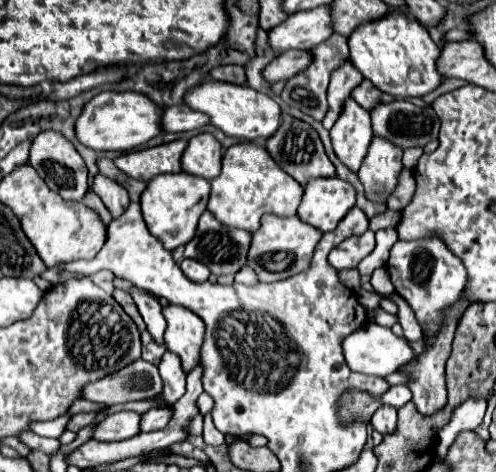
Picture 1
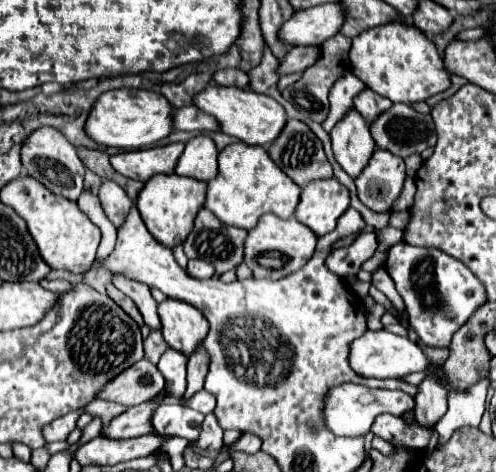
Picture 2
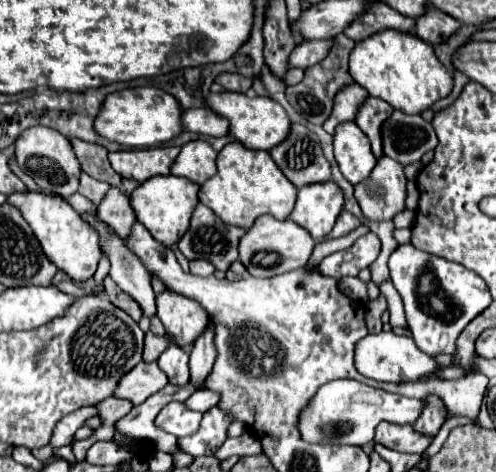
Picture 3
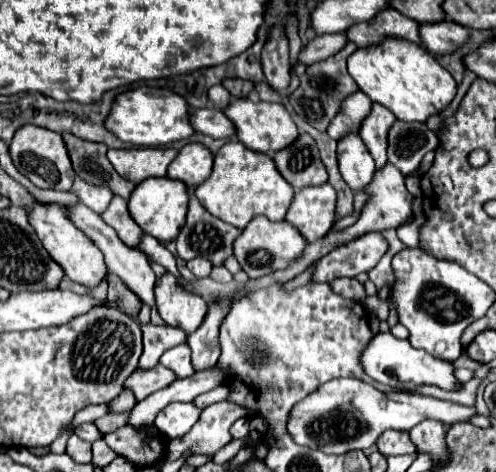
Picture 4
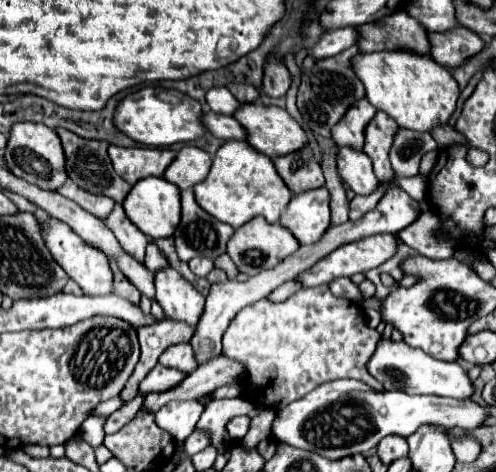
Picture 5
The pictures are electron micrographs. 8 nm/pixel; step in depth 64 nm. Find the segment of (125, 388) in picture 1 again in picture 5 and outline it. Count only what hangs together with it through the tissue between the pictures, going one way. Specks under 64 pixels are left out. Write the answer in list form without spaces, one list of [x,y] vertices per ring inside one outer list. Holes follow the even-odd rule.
[[[156,364],[148,372],[148,376],[140,382],[138,394],[146,396],[148,392],[164,392],[164,390],[176,386],[182,378],[184,378],[184,372],[176,372],[174,368],[166,368],[162,364]]]

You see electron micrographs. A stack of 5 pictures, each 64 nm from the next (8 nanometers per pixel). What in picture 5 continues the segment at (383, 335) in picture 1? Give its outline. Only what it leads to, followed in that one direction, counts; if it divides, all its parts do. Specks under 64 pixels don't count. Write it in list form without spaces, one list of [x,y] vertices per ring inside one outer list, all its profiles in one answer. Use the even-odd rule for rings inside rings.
[[[380,338],[376,352],[368,360],[368,372],[384,384],[386,390],[402,390],[408,394],[436,394],[450,398],[470,398],[474,388],[466,370],[462,370],[456,362],[444,362],[428,356],[420,348],[410,348],[404,340],[394,342],[392,338]]]

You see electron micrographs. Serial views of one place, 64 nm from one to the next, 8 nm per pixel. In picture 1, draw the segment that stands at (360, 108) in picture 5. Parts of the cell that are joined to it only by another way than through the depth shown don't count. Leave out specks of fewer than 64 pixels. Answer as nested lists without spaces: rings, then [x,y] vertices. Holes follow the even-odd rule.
[[[342,64],[332,72],[330,88],[328,88],[328,112],[322,120],[326,130],[330,130],[334,126],[344,100],[350,96],[352,88],[356,84],[360,84],[360,80],[362,80],[362,74],[354,64]]]

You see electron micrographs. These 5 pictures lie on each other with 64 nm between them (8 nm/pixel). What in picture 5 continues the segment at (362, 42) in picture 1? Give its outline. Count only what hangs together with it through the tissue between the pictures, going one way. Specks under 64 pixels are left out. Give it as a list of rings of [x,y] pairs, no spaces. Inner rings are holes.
[[[380,50],[372,54],[360,52],[360,56],[356,54],[352,58],[352,72],[364,84],[366,98],[368,102],[372,102],[376,110],[384,110],[388,116],[392,116],[398,122],[398,126],[418,130],[418,132],[430,130],[432,126],[438,126],[438,124],[446,124],[456,108],[456,100],[460,94],[456,80],[444,66],[436,64],[428,54],[414,54],[410,50]]]

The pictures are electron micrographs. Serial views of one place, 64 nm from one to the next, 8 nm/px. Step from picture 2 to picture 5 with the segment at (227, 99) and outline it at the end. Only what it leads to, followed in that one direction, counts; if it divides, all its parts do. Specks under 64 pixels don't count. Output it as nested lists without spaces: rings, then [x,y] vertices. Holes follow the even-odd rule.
[[[240,104],[238,110],[232,114],[232,118],[236,118],[242,124],[242,128],[246,130],[246,142],[252,148],[256,148],[258,152],[262,152],[262,154],[266,154],[270,158],[294,152],[296,148],[302,148],[308,142],[302,126],[284,108],[278,108],[278,106]]]

